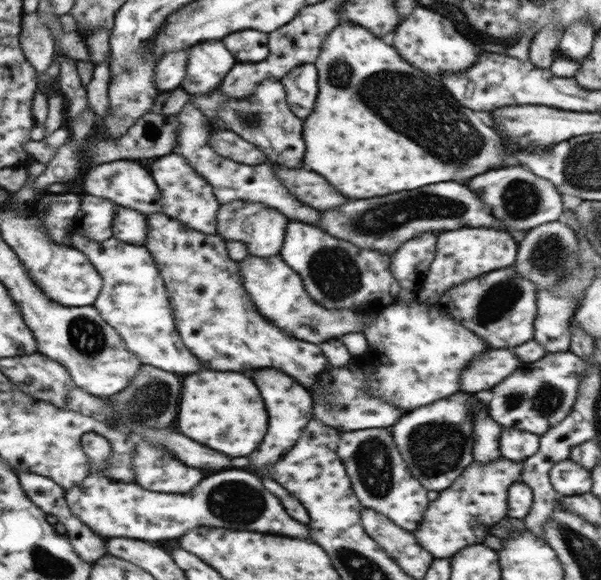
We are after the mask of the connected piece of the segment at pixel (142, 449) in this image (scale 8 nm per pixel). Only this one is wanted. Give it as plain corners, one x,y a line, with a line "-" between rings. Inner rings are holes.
135,442
139,442
137,444
137,456
133,460
135,478
145,490
167,492
167,494
187,494
205,478
205,474
201,470
187,468
185,464
177,462
169,452
161,452
161,448
153,448
151,444
145,444
145,442

